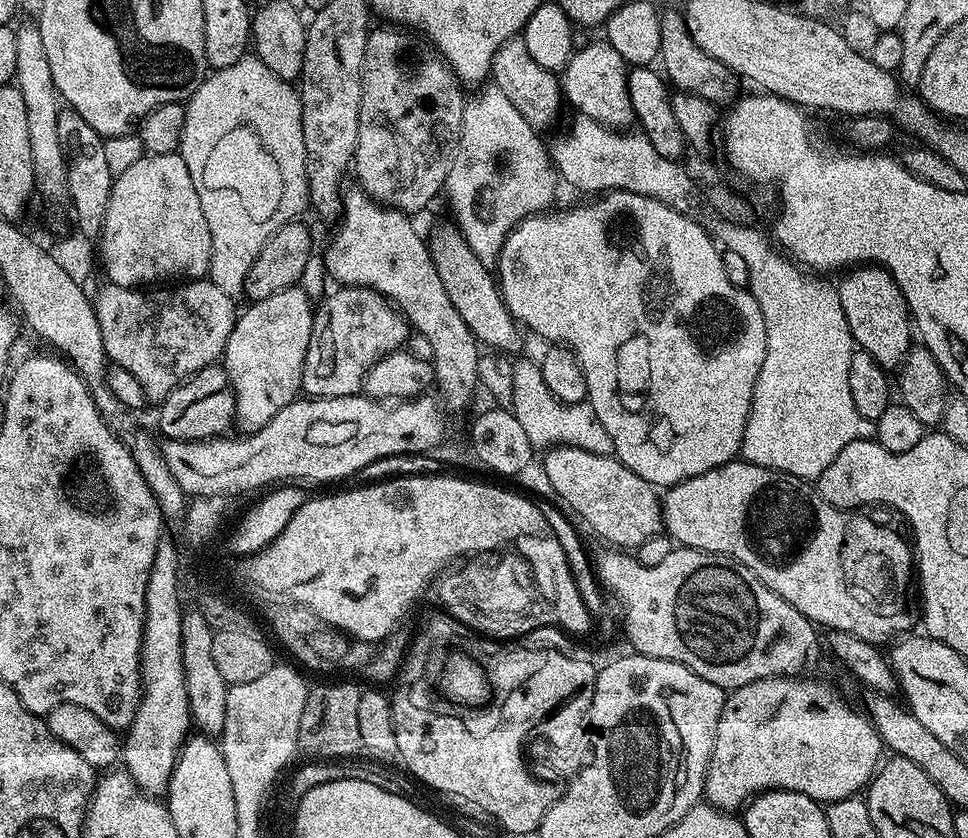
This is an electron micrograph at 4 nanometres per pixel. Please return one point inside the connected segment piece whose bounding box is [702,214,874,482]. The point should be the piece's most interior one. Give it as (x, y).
(802, 416)

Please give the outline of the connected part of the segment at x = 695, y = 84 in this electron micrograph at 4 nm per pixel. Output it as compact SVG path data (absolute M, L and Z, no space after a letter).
M679 11L664 12L660 17L660 24L661 48L658 60L659 63L664 63L662 72L670 81L671 87L681 92L698 94L717 106L724 106L735 101L738 96L738 91L736 92L736 83L738 83L736 73L731 72L718 58L714 58L706 50L702 50L696 45L683 15Z

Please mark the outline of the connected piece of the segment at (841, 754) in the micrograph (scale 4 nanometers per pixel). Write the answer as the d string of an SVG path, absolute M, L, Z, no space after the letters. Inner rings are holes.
M771 676L737 688L725 699L712 760L704 776L704 796L712 807L740 810L753 796L775 792L777 788L831 802L857 795L871 781L882 760L882 745L876 727L867 715L856 713L830 685L804 679Z

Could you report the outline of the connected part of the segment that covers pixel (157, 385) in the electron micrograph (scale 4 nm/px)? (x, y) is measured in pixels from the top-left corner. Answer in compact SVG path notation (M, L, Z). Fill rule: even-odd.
M211 278L180 282L177 288L156 286L151 290L137 290L111 282L105 285L94 296L98 330L102 330L102 346L111 363L130 370L130 374L138 378L145 401L163 402L178 385L204 368L213 367L223 357L230 330L234 330L236 325L238 307L230 293L218 287Z

